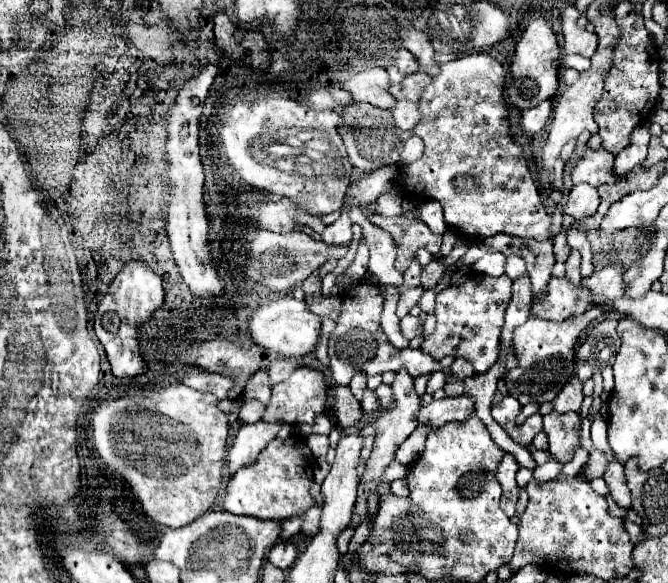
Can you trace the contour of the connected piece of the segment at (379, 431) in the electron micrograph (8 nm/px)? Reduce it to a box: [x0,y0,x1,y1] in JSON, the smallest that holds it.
[352,372,420,528]

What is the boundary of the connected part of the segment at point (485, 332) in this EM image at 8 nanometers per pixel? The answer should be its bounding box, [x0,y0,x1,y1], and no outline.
[420,274,512,374]

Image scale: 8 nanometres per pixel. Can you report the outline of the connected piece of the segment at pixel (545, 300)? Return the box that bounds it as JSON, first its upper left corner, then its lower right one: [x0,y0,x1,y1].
[530,276,588,320]

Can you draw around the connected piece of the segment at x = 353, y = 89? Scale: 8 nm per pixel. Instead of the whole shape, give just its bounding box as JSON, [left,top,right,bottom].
[348,68,396,108]

